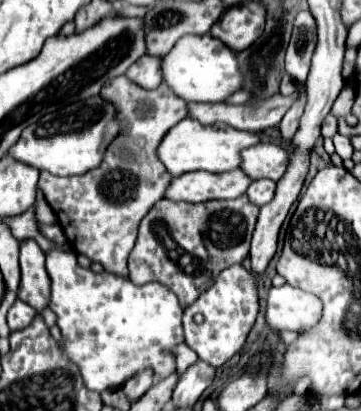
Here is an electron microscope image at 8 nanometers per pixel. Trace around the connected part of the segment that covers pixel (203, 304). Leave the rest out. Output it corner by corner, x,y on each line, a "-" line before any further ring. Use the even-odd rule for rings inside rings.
239,264
223,270
215,284
199,296
197,302
193,302
183,316
183,328
185,328
185,342
189,348
193,348
201,360
213,364
215,368
225,364
231,356
235,356
251,332
255,318
259,314
259,296
255,278
-
195,314
203,314
203,322
197,324
193,320

